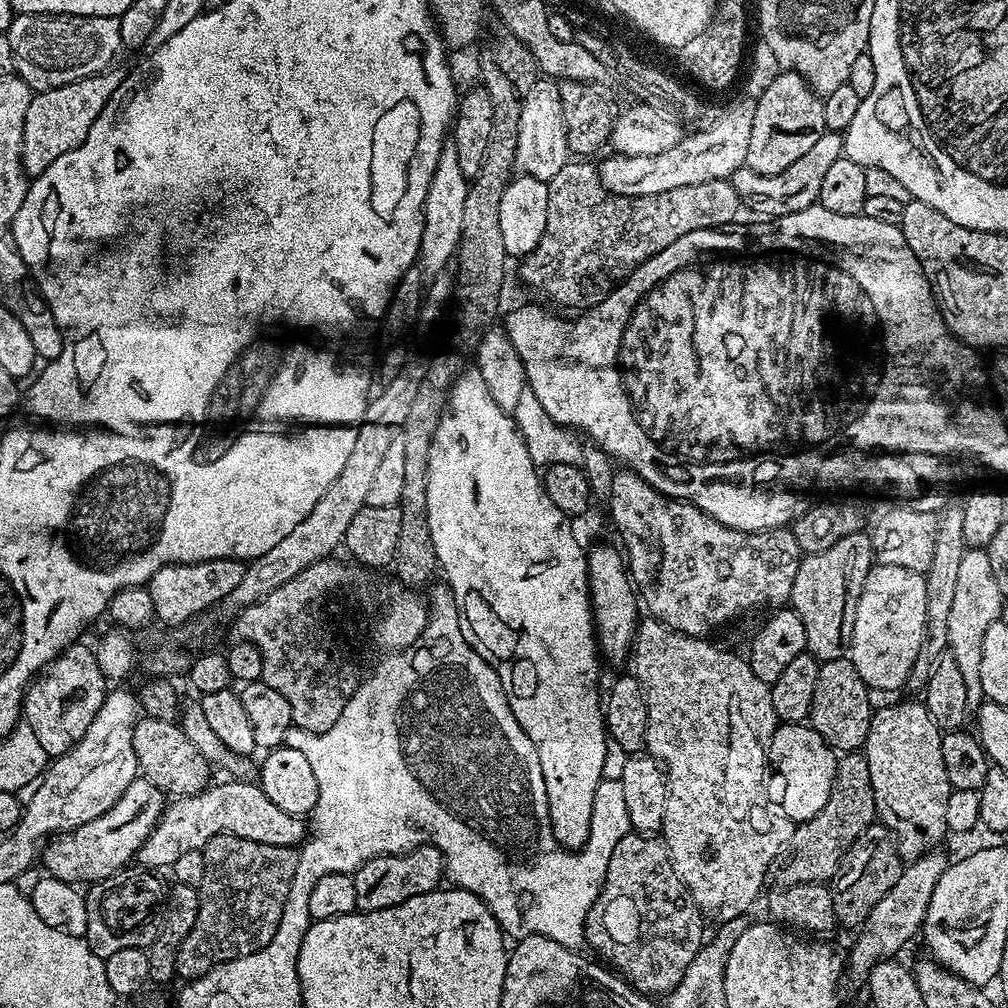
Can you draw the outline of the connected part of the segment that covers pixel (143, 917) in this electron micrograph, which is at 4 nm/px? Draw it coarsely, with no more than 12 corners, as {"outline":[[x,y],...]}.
{"outline":[[125,866],[84,896],[86,947],[146,950],[166,896]]}

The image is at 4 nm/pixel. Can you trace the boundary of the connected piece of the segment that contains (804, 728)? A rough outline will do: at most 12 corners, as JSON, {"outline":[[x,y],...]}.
{"outline":[[781,723],[766,784],[793,822],[814,818],[836,780],[833,748]]}

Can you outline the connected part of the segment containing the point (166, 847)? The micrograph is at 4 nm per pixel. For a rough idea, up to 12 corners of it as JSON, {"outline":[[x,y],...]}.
{"outline":[[257,783],[177,797],[137,852],[152,870],[222,833],[288,848],[305,821]]}

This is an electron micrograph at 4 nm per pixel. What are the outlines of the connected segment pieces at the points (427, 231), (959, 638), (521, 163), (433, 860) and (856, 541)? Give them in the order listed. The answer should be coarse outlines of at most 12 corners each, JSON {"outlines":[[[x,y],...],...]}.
{"outlines":[[[454,144],[440,150],[423,209],[425,279],[459,251],[469,179]],[[968,548],[948,615],[969,705],[985,699],[982,640],[1006,604],[990,558]],[[538,78],[518,118],[516,168],[545,182],[569,163],[560,85]],[[430,844],[375,856],[352,876],[373,912],[437,891],[444,856]],[[872,537],[805,555],[794,574],[802,626],[836,660],[851,645],[874,566]]]}

